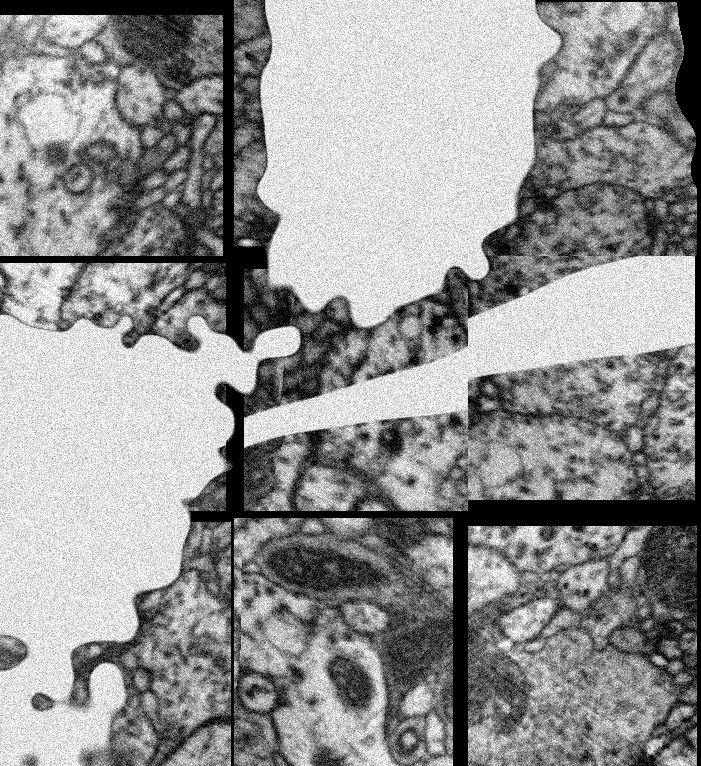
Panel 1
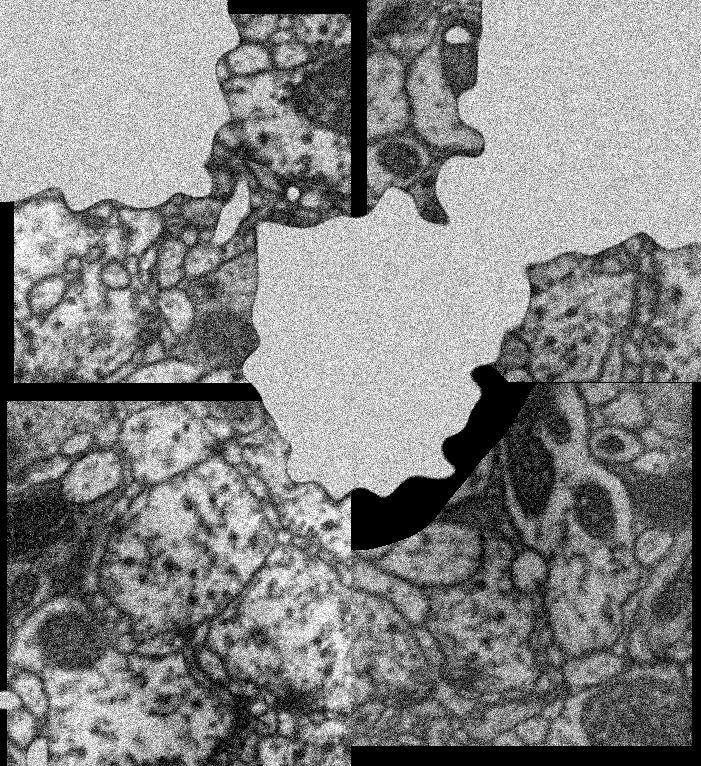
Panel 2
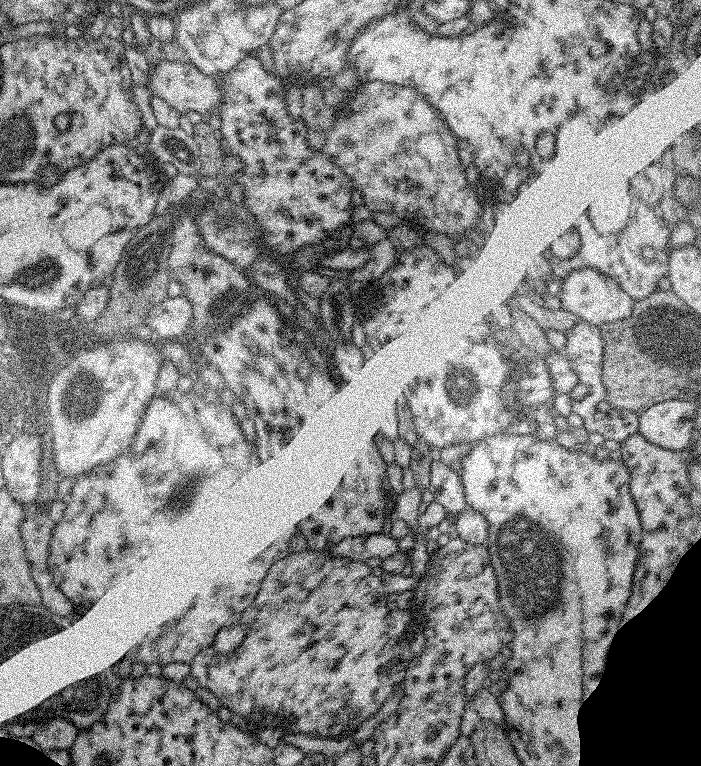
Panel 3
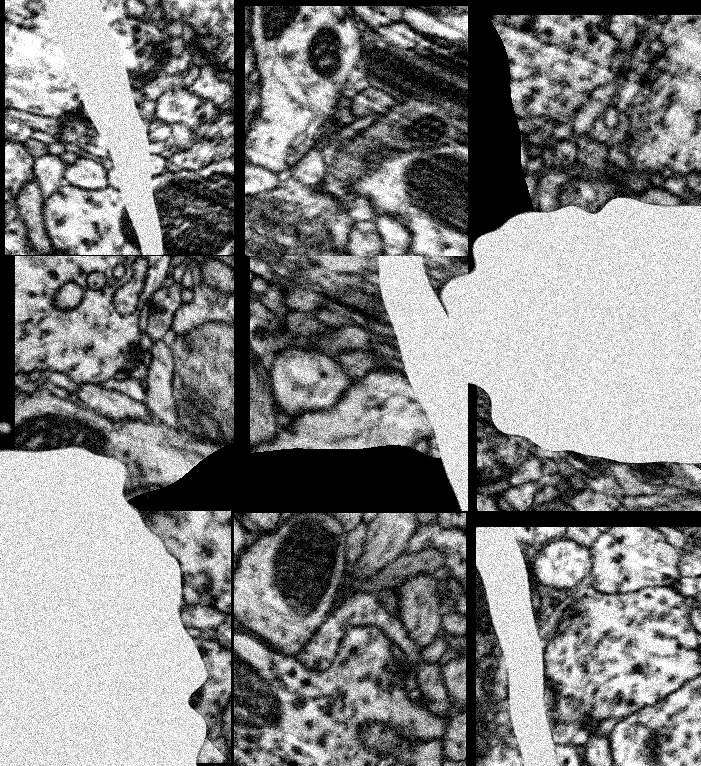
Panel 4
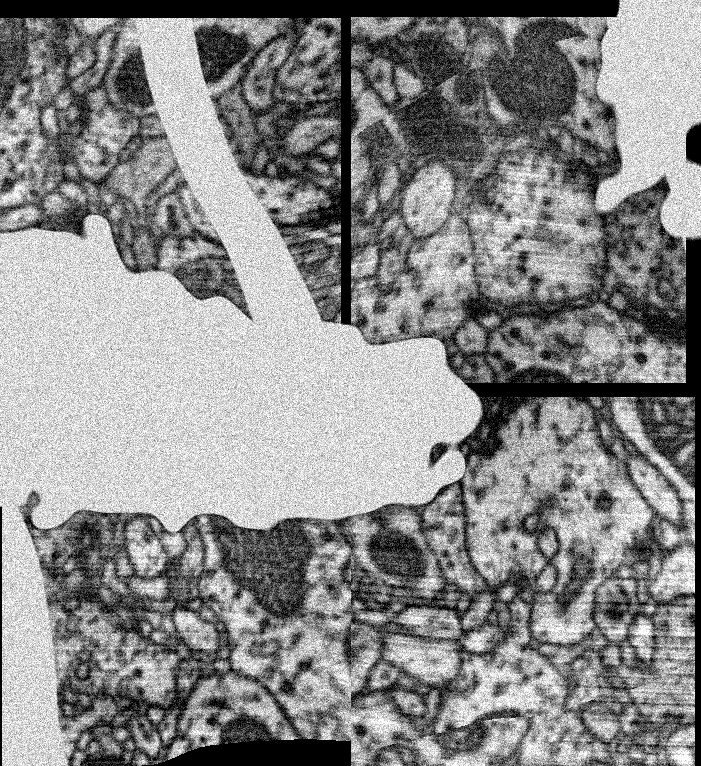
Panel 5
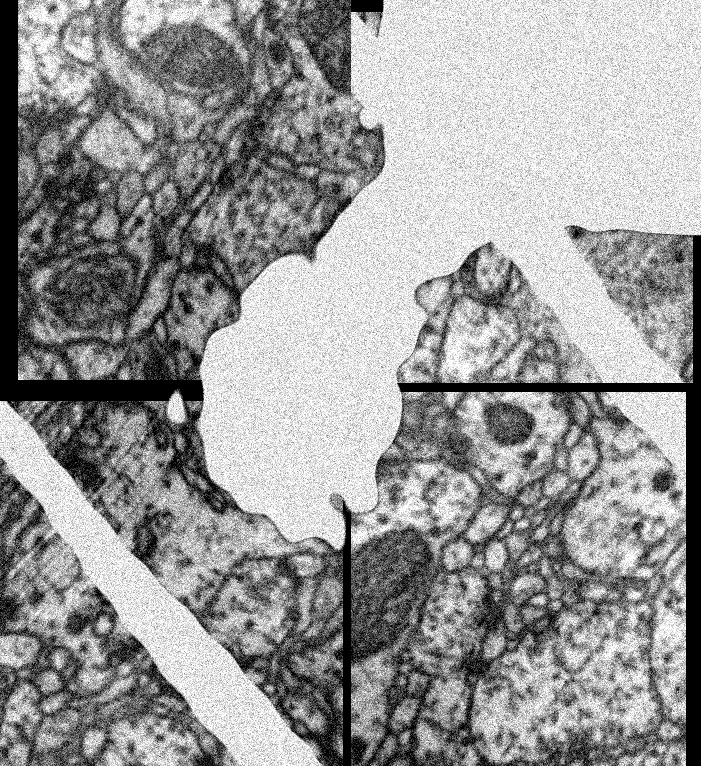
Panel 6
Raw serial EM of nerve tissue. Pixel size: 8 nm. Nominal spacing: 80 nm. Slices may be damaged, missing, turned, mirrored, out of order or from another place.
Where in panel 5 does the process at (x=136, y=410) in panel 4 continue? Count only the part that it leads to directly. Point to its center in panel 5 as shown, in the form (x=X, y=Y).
(x=658, y=494)

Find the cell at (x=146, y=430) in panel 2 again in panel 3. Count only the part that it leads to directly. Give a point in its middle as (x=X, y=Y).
(x=37, y=531)

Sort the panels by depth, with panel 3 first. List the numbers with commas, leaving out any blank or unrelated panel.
3, 1, 6, 2, 4, 5

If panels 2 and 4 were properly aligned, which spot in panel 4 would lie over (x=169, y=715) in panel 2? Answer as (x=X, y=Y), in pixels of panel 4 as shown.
(x=45, y=54)

